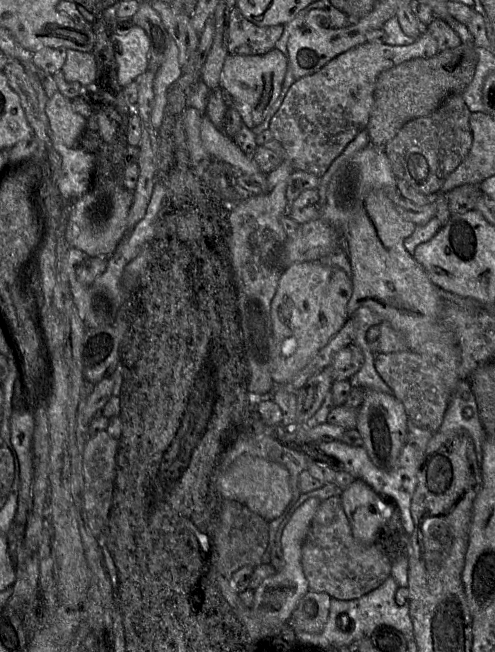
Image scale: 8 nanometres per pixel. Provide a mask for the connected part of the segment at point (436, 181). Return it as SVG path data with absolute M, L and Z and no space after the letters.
M453 94L446 98L433 113L407 122L384 148L396 178L404 180L422 194L437 195L447 178L465 160L471 149L473 135L469 123L470 115L471 111L466 105L463 95Z

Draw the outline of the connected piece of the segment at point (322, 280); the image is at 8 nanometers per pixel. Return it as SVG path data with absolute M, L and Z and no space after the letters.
M318 260L285 268L271 303L271 373L275 384L288 384L345 325L352 290L352 278L342 269Z

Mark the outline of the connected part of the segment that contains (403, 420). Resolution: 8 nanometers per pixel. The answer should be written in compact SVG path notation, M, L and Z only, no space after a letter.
M369 388L364 390L363 402L358 408L356 428L372 463L381 470L392 471L397 467L401 450L407 441L409 419L403 404L392 393Z

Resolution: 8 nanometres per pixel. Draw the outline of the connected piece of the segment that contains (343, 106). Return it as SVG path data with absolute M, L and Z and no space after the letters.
M424 29L411 45L365 42L340 54L316 73L294 81L269 126L273 139L285 150L286 161L294 170L322 178L347 145L367 128L379 74L405 61L431 58L437 53L436 39Z

